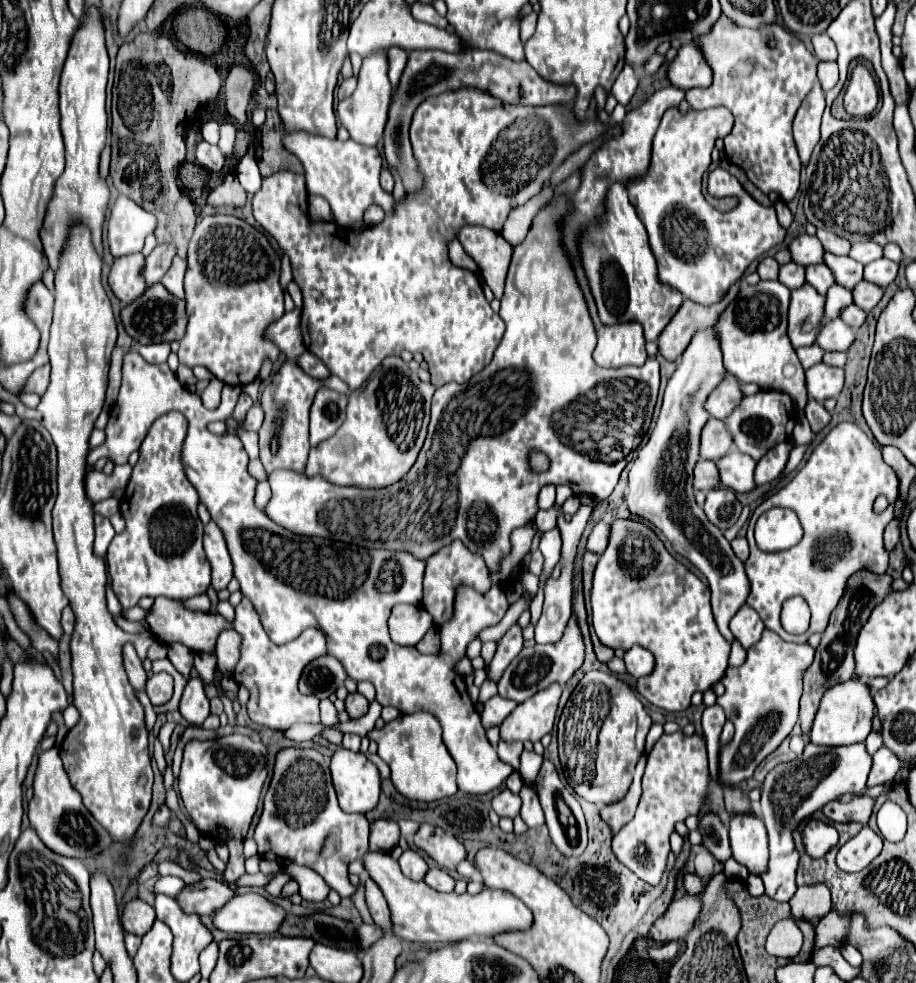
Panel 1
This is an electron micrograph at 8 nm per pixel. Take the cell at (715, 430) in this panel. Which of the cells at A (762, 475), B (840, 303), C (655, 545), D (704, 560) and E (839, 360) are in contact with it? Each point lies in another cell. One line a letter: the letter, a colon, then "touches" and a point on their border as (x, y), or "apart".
A: apart
B: apart
C: apart
D: touches (700, 437)
E: apart

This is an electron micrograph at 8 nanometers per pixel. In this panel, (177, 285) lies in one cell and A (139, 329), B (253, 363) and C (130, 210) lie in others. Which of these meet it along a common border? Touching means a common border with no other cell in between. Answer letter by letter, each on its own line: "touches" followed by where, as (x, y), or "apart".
A: touches (171, 292)
B: touches (184, 278)
C: apart

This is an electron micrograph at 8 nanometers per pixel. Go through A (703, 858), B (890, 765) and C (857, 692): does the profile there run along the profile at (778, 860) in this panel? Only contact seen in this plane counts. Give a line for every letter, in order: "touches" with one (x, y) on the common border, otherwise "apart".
A: apart
B: touches (870, 768)
C: touches (833, 746)

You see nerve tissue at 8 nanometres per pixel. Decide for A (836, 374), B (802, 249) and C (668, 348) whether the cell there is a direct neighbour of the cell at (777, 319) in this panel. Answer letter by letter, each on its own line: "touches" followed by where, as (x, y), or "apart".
A: touches (805, 384)
B: apart
C: touches (720, 315)

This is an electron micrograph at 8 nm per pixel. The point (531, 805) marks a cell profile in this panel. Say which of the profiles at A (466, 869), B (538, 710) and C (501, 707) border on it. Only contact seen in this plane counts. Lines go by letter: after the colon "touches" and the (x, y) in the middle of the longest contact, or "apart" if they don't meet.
A: apart
B: apart
C: apart

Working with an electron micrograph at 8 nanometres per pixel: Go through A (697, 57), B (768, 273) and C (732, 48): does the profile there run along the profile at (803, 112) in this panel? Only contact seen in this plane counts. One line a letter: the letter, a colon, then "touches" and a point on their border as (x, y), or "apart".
A: apart
B: apart
C: touches (792, 125)

